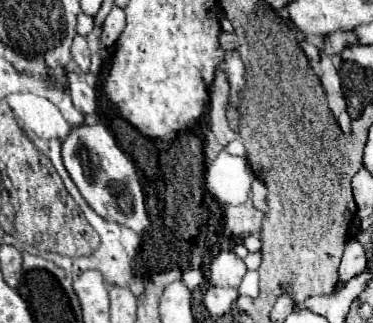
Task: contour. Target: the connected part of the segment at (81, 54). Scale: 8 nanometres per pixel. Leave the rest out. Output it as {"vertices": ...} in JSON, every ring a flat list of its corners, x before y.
{"vertices":[[75,35,71,53,73,53,73,61,75,61,75,65,77,65,83,73,89,73,89,65,91,65,91,61,89,61,89,49,87,49,87,41,85,41,85,37]]}

